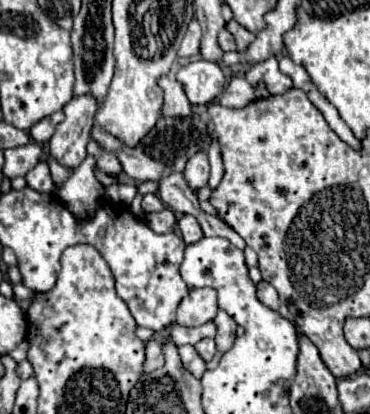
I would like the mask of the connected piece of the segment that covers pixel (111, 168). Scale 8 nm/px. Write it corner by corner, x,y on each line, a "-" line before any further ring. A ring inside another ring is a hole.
89,141
87,153
97,159
97,167
99,167
103,173
113,173
113,175
119,175
119,173
121,173
121,163
119,163
119,159
113,155
113,151
107,151
107,149
99,147
97,141

